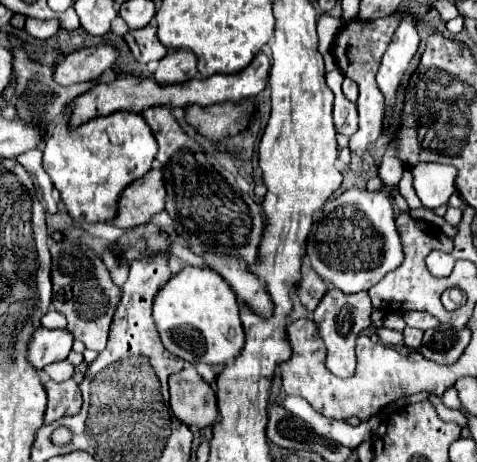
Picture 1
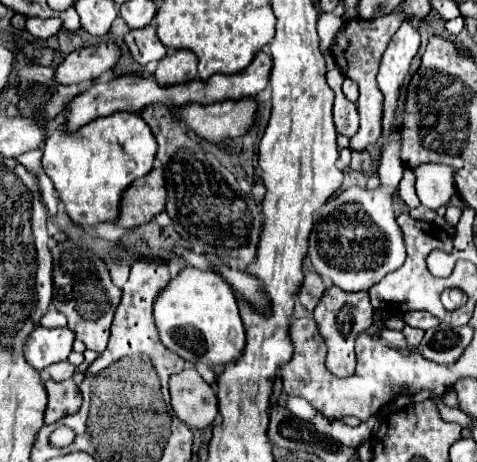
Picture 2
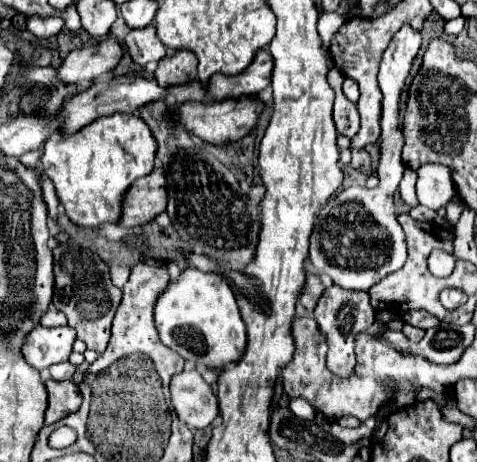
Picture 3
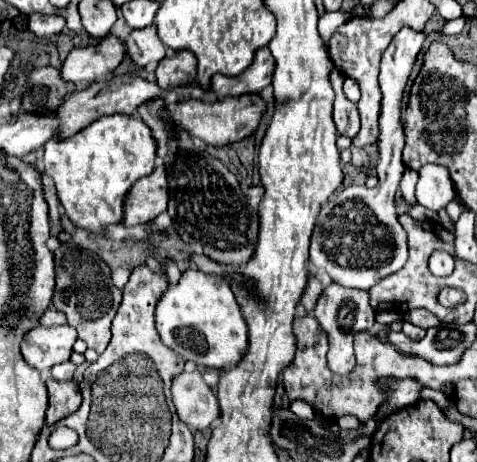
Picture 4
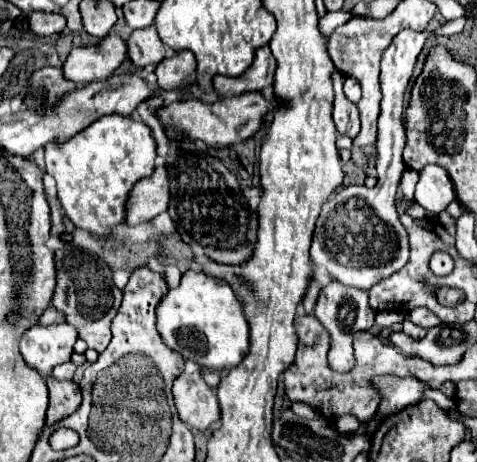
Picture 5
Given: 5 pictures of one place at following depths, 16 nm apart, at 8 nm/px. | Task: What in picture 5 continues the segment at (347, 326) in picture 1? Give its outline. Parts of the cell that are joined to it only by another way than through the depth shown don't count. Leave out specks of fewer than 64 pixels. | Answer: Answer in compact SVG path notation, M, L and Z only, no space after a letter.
M330 280L328 286L324 286L318 294L318 302L314 308L316 318L328 328L332 336L328 362L336 372L348 372L354 366L354 352L352 352L352 334L356 330L368 330L374 326L376 312L368 304L368 292L362 288L346 288L344 284Z

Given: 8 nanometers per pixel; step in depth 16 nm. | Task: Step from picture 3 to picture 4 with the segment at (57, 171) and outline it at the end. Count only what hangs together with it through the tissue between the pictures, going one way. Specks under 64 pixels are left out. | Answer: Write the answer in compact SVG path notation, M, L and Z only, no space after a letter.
M104 116L76 136L62 142L50 140L44 148L44 172L56 182L66 216L78 228L94 234L122 222L126 194L138 178L152 174L156 158L156 140L150 128L132 116Z

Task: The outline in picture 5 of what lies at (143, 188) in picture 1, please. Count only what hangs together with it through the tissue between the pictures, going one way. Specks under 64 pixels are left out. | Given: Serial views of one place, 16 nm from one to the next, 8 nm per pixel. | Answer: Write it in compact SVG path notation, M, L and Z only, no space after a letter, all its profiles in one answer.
M160 166L152 176L142 178L130 192L126 224L136 226L156 218L168 210L168 200L168 170Z

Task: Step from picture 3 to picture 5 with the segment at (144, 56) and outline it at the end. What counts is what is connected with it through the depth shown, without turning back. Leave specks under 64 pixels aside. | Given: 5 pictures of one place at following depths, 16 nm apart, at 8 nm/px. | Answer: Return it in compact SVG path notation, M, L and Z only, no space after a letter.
M148 26L142 30L134 30L128 36L128 58L134 66L158 64L164 60L164 44L156 32L156 26Z

